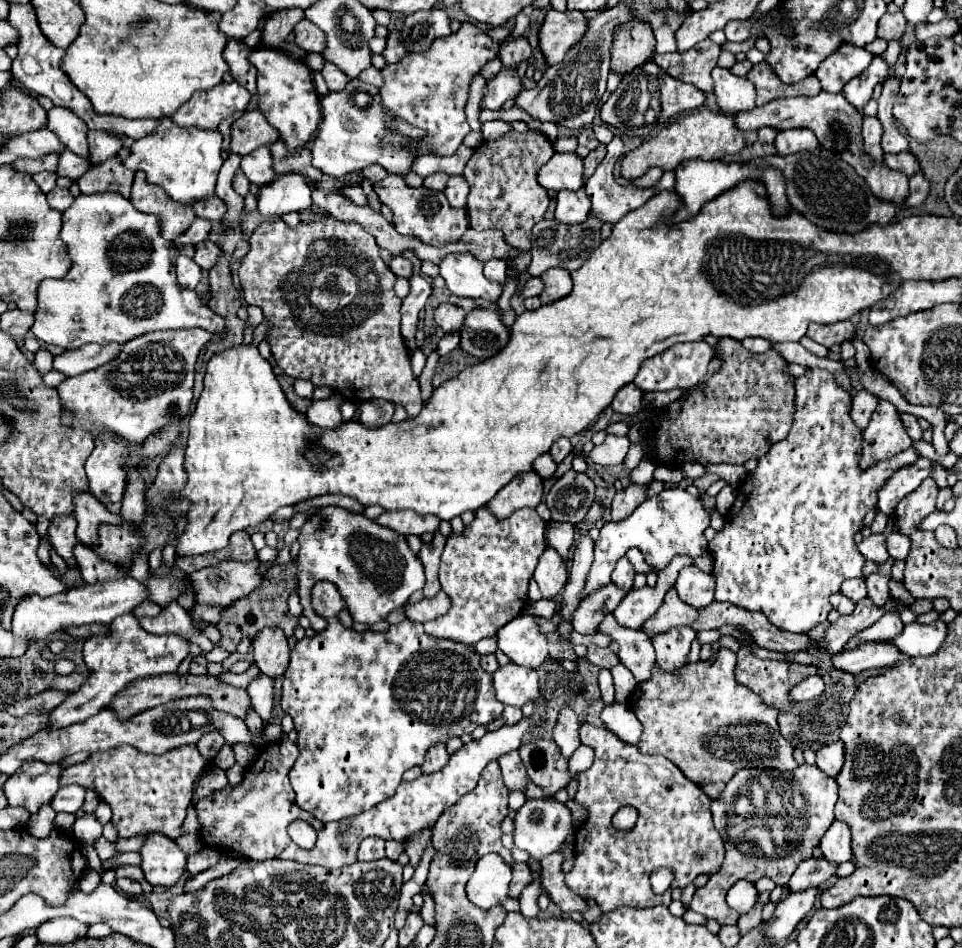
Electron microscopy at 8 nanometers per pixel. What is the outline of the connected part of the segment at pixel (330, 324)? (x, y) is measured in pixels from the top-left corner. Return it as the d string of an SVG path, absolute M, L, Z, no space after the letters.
M327 216L321 222L313 222L313 224L301 224L297 228L288 226L281 218L277 220L267 220L263 224L257 226L257 230L251 234L249 238L249 252L243 256L241 264L239 264L239 280L241 280L241 288L243 288L243 298L247 304L259 306L263 310L265 320L269 322L269 332L267 332L267 342L271 348L271 354L275 358L275 364L293 378L301 378L301 380L309 380L313 382L313 386L329 386L335 392L339 392L345 400L367 400L367 398L385 398L391 400L393 404L401 404L407 410L407 420L417 418L417 414L423 408L421 396L419 396L419 382L413 378L411 374L411 358L409 358L409 350L403 344L401 332L399 332L399 320L401 320L401 298L395 294L393 286L395 286L395 274L385 266L385 262L379 256L379 246L375 242L375 238L371 234L367 234L361 226L353 224L353 222L341 222L341 220L333 220L333 216Z

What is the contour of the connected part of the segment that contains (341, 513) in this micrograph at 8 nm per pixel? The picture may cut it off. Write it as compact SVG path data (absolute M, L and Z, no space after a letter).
M339 506L321 508L319 514L315 514L301 528L299 542L299 600L315 632L321 632L325 628L325 620L311 606L311 588L319 580L333 582L353 622L365 624L381 622L391 610L407 604L409 596L415 590L421 590L425 586L423 564L409 550L405 536L377 526L363 514L351 514Z

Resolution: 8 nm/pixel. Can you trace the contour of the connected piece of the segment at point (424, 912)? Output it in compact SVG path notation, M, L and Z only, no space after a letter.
M421 894L424 900L423 906L420 910L421 917L425 924L434 925L434 901L429 894Z

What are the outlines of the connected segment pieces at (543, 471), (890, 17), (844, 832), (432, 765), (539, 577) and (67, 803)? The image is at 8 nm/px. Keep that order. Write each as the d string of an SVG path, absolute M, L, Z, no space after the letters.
M543 454L541 458L537 458L537 462L533 464L533 470L541 476L541 478L551 478L553 476L553 472L557 470L557 464L553 462L553 458L551 458L551 454Z
M895 12L895 14L885 14L881 16L879 20L879 30L877 30L877 36L883 38L883 40L901 40L903 32L905 32L905 16L903 12Z
M835 820L831 824L831 828L825 832L825 838L821 838L821 850L823 850L825 860L835 866L851 860L849 842L851 842L849 826Z
M433 746L433 750L429 750L429 754L425 756L425 762L421 766L423 774L433 774L433 772L439 772L445 768L449 760L449 754L445 750L445 746Z
M551 546L545 548L545 552L541 554L541 558L537 562L533 578L539 584L543 598L553 598L559 594L559 590L565 588L567 566L565 566L563 558L557 554L557 550L553 550Z
M63 786L51 798L51 808L55 812L77 814L77 810L83 806L83 800L85 800L85 790L81 790L81 786Z

